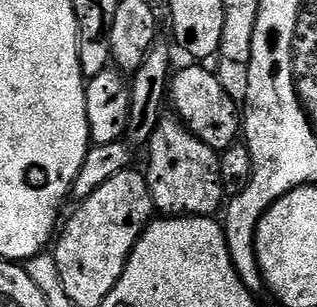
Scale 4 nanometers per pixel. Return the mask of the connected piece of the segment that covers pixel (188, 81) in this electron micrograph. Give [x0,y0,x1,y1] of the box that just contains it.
[171,64,243,152]

